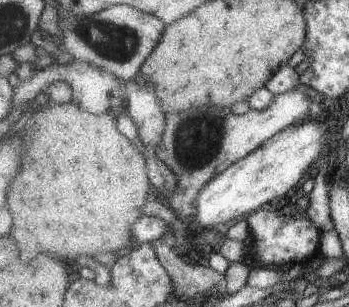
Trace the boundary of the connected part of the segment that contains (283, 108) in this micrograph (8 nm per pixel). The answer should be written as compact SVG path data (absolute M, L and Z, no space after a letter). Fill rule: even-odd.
M299 86L297 89L290 90L285 94L275 97L273 104L260 111L253 109L248 113L237 115L232 109L226 109L220 106L203 104L199 108L189 108L185 112L167 114L168 123L164 134L163 142L157 147L158 155L167 163L176 175L179 175L178 192L172 197L167 197L157 188L153 188L150 193L150 200L158 200L171 208L175 214L182 220L189 221L196 216L198 206L196 205L201 191L218 175L239 162L242 158L249 156L258 148L261 148L270 138L279 134L282 130L288 129L293 125L300 125L309 120L311 112L311 102L315 99L309 98L305 92L305 86Z

